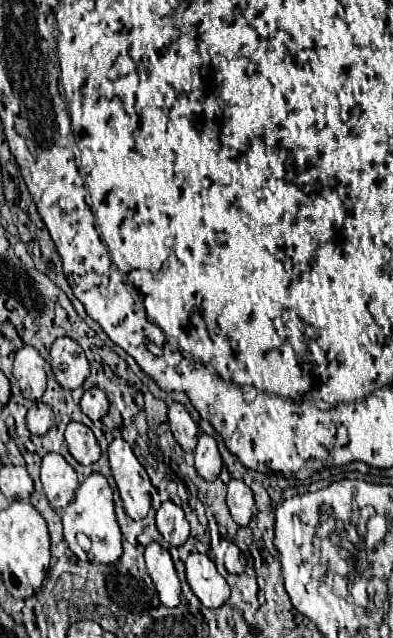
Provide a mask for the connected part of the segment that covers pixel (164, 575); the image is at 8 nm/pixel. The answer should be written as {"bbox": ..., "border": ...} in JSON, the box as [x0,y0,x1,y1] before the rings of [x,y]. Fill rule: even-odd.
{"bbox":[144,543,182,607],"border":[[[150,543],[146,547],[144,557],[146,557],[148,573],[158,589],[162,605],[176,607],[180,603],[182,589],[180,589],[180,579],[176,575],[176,569],[174,569],[174,563],[172,563],[168,549],[164,549],[158,543]]]}

